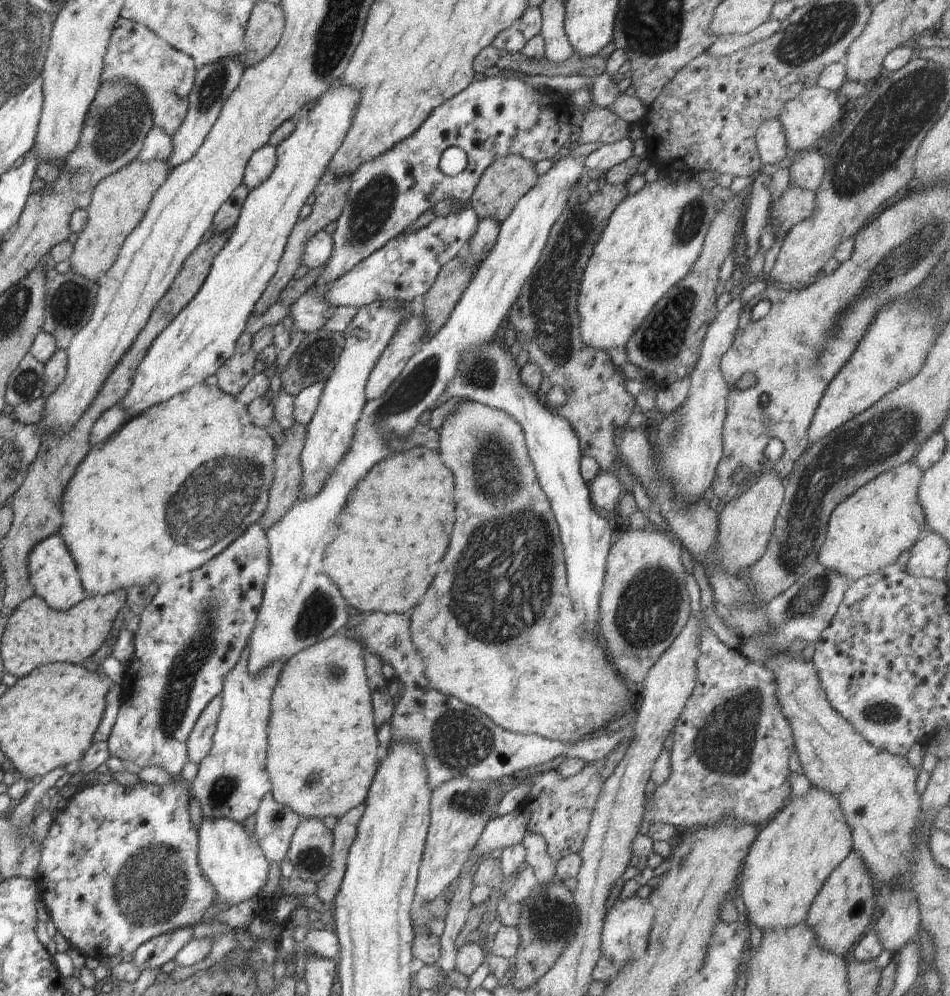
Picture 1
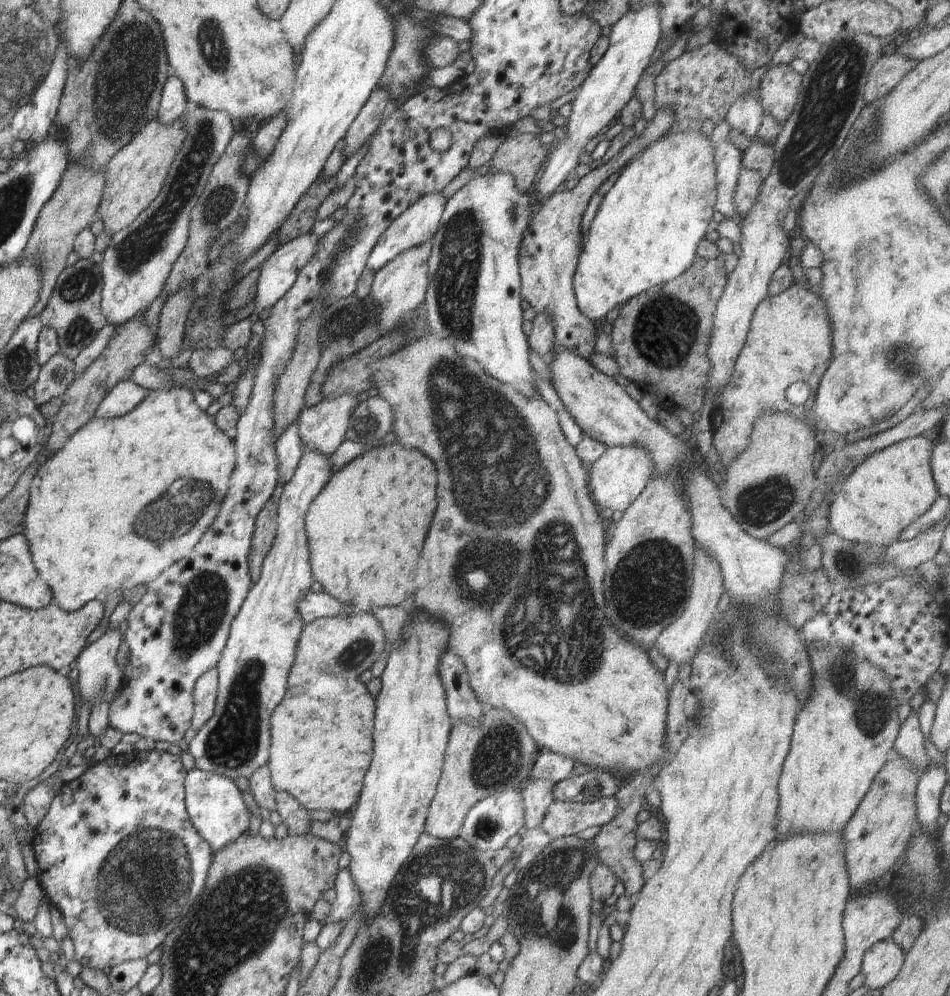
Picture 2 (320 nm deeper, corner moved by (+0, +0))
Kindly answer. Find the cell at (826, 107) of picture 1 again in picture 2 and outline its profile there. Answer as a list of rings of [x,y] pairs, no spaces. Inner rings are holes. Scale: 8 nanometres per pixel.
[[[789,65],[770,66],[770,70],[761,78],[760,92],[755,97],[765,113],[783,126],[794,112],[801,84],[802,76]]]

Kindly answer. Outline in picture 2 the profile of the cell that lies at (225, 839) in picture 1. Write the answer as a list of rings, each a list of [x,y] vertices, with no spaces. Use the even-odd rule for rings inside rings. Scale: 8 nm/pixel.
[[[195,768],[187,772],[184,789],[190,821],[213,852],[224,850],[226,846],[234,844],[238,838],[244,836],[244,832],[249,832],[252,816],[241,792],[230,778]]]

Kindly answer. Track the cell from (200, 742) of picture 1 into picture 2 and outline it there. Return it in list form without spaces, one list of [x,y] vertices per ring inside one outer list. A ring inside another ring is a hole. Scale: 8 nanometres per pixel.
[[[216,668],[204,672],[194,686],[194,716],[191,722],[193,730],[200,730],[212,717],[215,710],[219,673]]]

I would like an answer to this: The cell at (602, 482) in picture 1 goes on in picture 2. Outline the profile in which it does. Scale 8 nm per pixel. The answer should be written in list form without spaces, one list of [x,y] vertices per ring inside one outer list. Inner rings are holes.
[[[639,444],[607,448],[597,462],[587,467],[591,497],[599,509],[610,508],[612,511],[624,513],[634,503],[634,500],[640,496],[652,479],[652,470],[654,470],[654,462],[650,460],[650,452],[646,452],[646,448]]]

